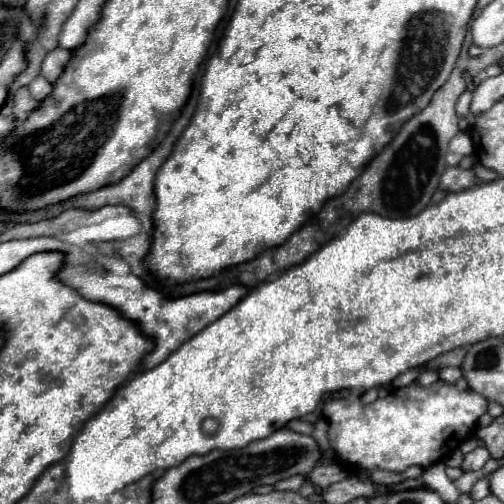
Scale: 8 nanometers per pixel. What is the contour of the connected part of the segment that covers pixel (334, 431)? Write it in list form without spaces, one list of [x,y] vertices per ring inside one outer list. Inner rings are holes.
[[[412,382],[390,392],[370,404],[362,404],[354,394],[346,398],[332,398],[324,404],[322,414],[328,420],[328,440],[336,456],[360,470],[390,470],[404,472],[410,466],[428,468],[452,454],[456,446],[468,438],[480,416],[488,412],[488,400],[472,388],[458,390],[448,382],[434,382],[420,386]]]

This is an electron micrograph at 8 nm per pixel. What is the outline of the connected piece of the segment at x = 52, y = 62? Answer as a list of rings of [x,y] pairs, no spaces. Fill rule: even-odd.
[[[54,48],[52,52],[46,54],[46,58],[44,58],[44,62],[42,62],[40,74],[42,74],[44,78],[48,78],[50,82],[56,82],[58,76],[62,74],[62,70],[64,70],[68,58],[70,58],[70,52],[68,52],[68,50],[64,50],[64,48]]]

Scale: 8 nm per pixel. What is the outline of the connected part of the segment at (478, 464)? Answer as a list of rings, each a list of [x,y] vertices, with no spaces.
[[[476,448],[476,450],[472,450],[470,454],[464,456],[462,472],[466,472],[466,470],[480,470],[488,458],[490,458],[490,454],[488,454],[486,448]]]

